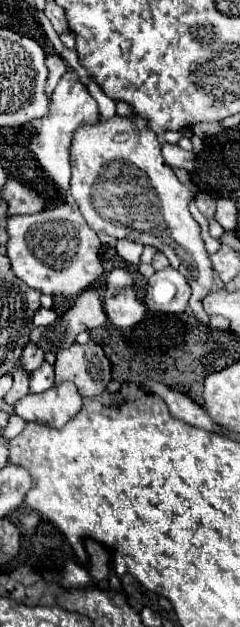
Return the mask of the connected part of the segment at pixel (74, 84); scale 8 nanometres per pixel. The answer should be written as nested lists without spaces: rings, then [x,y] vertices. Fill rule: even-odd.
[[[66,70],[64,76],[60,78],[56,90],[52,92],[52,104],[50,104],[50,116],[42,118],[38,132],[34,136],[34,140],[30,142],[30,150],[38,162],[38,166],[42,166],[44,174],[64,192],[69,190],[70,186],[70,140],[72,134],[78,126],[82,124],[90,124],[98,120],[98,104],[96,100],[88,94],[86,86],[80,82],[76,70]]]

